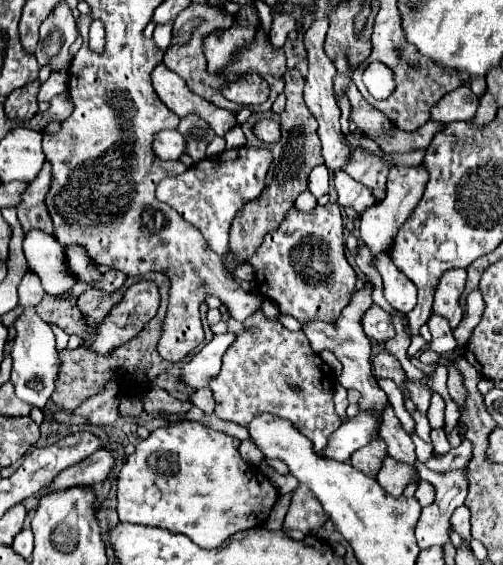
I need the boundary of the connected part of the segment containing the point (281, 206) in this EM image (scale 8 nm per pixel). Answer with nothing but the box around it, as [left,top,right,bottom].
[223,67,323,274]

